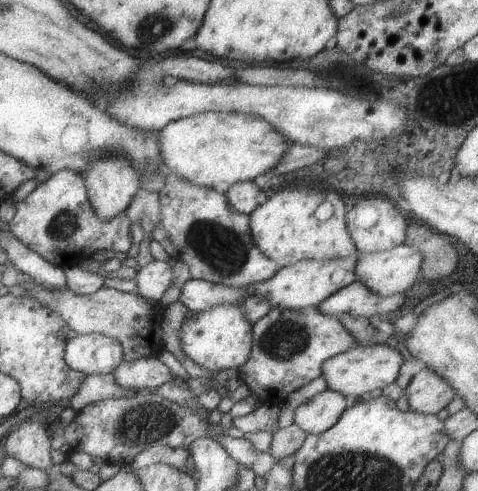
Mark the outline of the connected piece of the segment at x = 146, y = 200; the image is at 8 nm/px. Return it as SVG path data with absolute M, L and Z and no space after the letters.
M140 187L134 200L130 202L127 213L130 222L138 222L152 241L153 232L162 220L160 194Z

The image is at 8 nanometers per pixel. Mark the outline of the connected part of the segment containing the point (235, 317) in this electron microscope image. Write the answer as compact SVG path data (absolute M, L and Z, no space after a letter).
M220 304L183 322L179 332L180 346L204 371L213 373L228 369L238 371L250 358L254 340L252 326L238 304Z

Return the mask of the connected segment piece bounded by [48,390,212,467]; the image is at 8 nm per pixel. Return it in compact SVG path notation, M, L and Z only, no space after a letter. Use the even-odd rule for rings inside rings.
M142 390L132 397L112 397L98 401L82 408L71 422L55 421L48 429L53 434L52 449L70 446L67 456L86 452L120 467L130 465L140 452L150 446L189 448L194 440L202 436L212 437L206 420L200 414L178 406L156 390Z

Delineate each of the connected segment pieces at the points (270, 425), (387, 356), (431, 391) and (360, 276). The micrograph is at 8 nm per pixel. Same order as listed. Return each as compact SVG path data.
M261 403L253 412L233 418L232 426L240 429L248 438L253 433L268 432L268 430L272 430L272 434L274 434L279 429L279 414L279 405Z
M378 343L374 346L357 345L324 361L322 376L326 380L328 389L348 398L354 396L357 400L361 400L366 398L369 392L376 389L382 390L384 386L394 382L398 378L398 372L402 368L403 362L402 354L386 343Z
M428 367L411 378L403 393L408 398L409 410L427 415L436 415L456 396L452 386Z
M406 243L376 254L359 253L358 262L356 262L356 282L364 284L370 292L374 292L382 298L405 293L418 280L423 259L418 248Z

